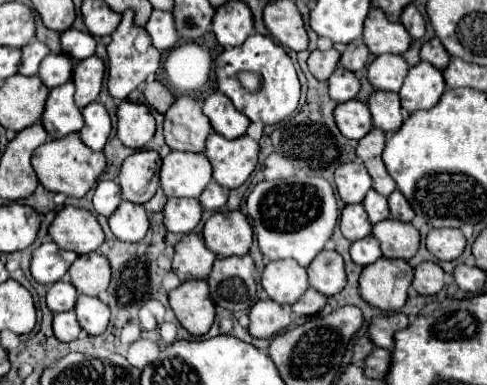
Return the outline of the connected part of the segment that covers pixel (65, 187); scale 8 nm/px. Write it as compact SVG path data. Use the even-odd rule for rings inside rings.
M68 135L58 141L48 141L40 145L32 155L32 167L38 175L38 181L52 193L64 193L68 197L84 197L96 183L98 175L106 167L104 153L88 151L84 143L80 143L78 135Z

